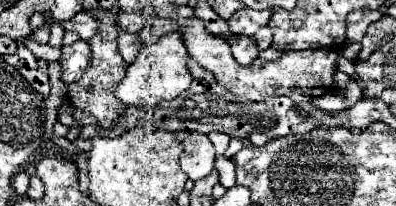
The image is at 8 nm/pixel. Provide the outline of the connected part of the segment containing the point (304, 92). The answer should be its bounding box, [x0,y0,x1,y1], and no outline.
[178,20,338,102]

